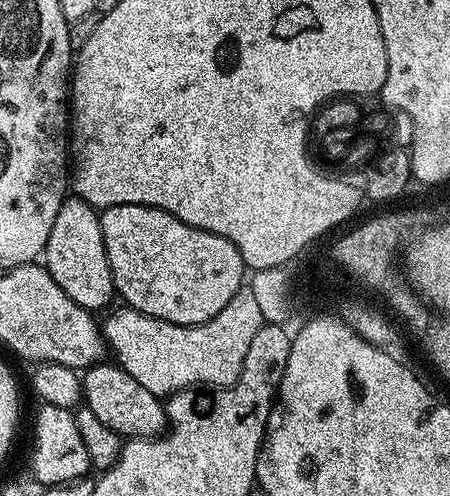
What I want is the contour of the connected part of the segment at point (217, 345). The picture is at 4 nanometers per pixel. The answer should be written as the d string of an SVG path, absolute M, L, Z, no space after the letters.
M243 287L219 315L197 325L177 325L157 320L136 309L121 310L102 320L104 340L115 353L114 360L137 383L158 398L178 389L194 387L229 388L237 381L255 334L265 322L251 287Z

